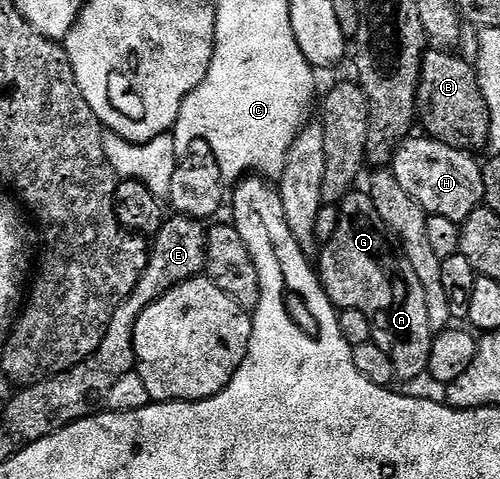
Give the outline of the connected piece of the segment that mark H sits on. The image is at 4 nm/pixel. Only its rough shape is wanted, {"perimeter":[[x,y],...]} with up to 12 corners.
{"perimeter":[[409,138],[398,186],[425,213],[463,222],[484,204],[471,151]]}

